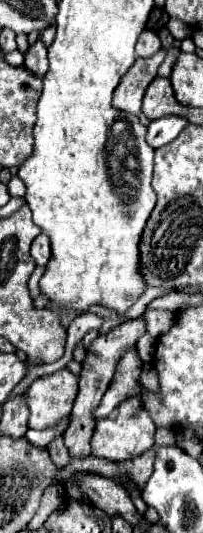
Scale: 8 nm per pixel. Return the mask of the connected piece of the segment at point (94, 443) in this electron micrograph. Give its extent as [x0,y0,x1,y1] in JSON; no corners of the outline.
[91,397,155,461]

